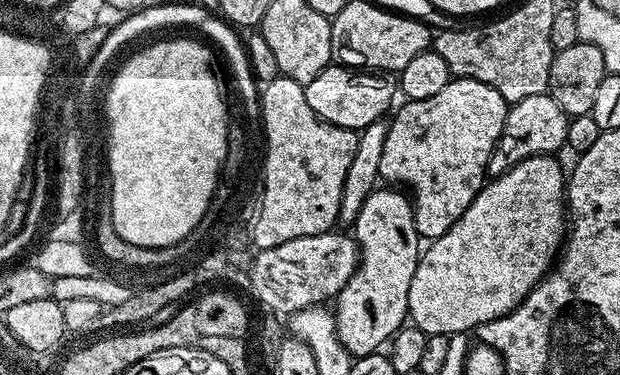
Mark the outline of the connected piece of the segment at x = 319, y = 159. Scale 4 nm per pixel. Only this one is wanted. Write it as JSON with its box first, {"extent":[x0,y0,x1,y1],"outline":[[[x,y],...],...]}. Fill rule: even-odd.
{"extent":[256,75,359,249],"outline":[[[283,75],[263,86],[260,117],[268,121],[272,153],[268,153],[266,196],[256,223],[256,241],[260,241],[256,249],[329,232],[340,220],[342,183],[346,183],[346,170],[354,159],[354,151],[358,151],[359,132],[326,123],[314,115],[310,103],[306,103],[304,86]]]}

